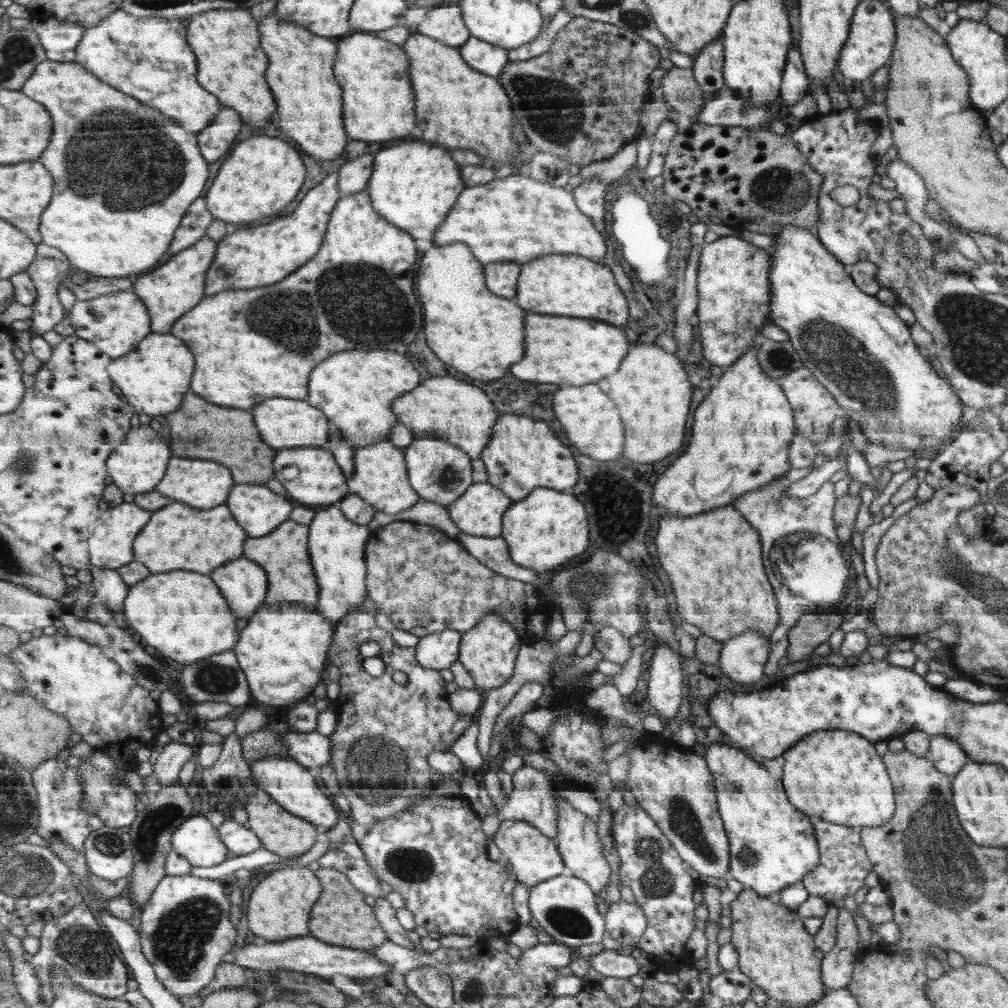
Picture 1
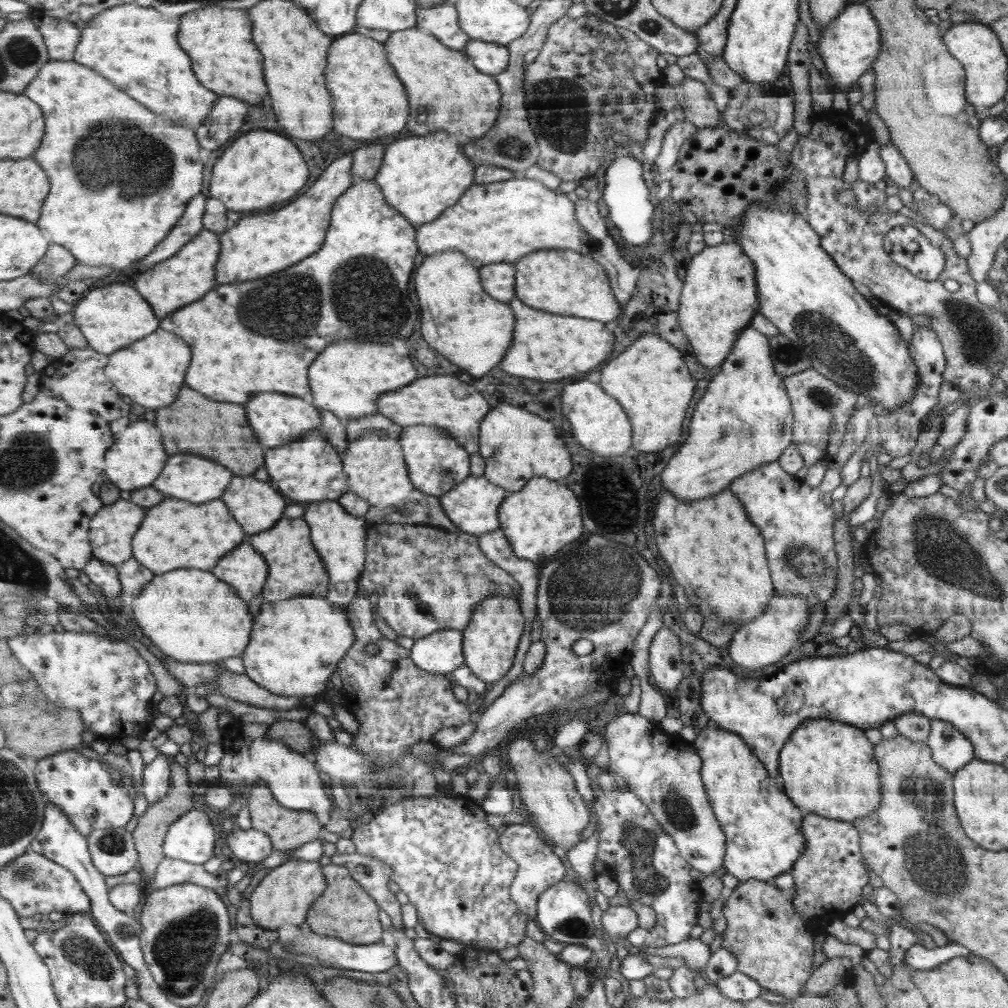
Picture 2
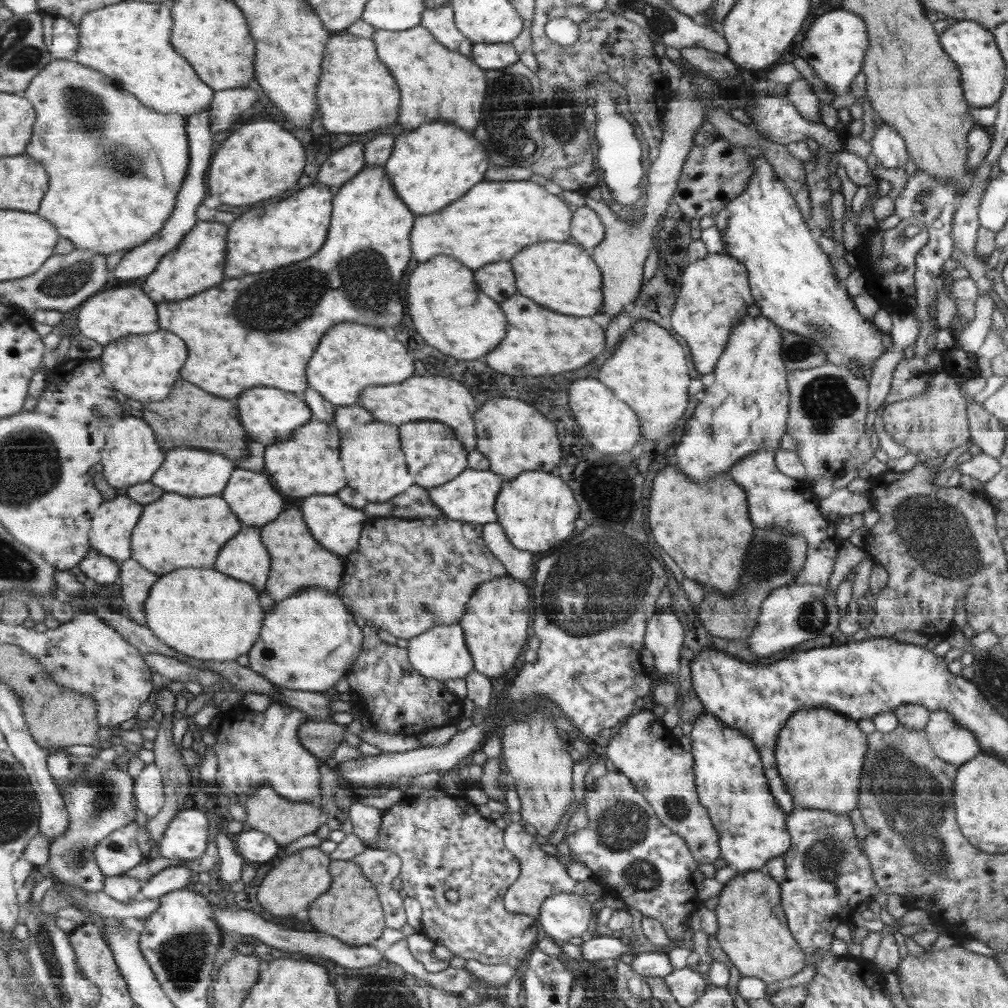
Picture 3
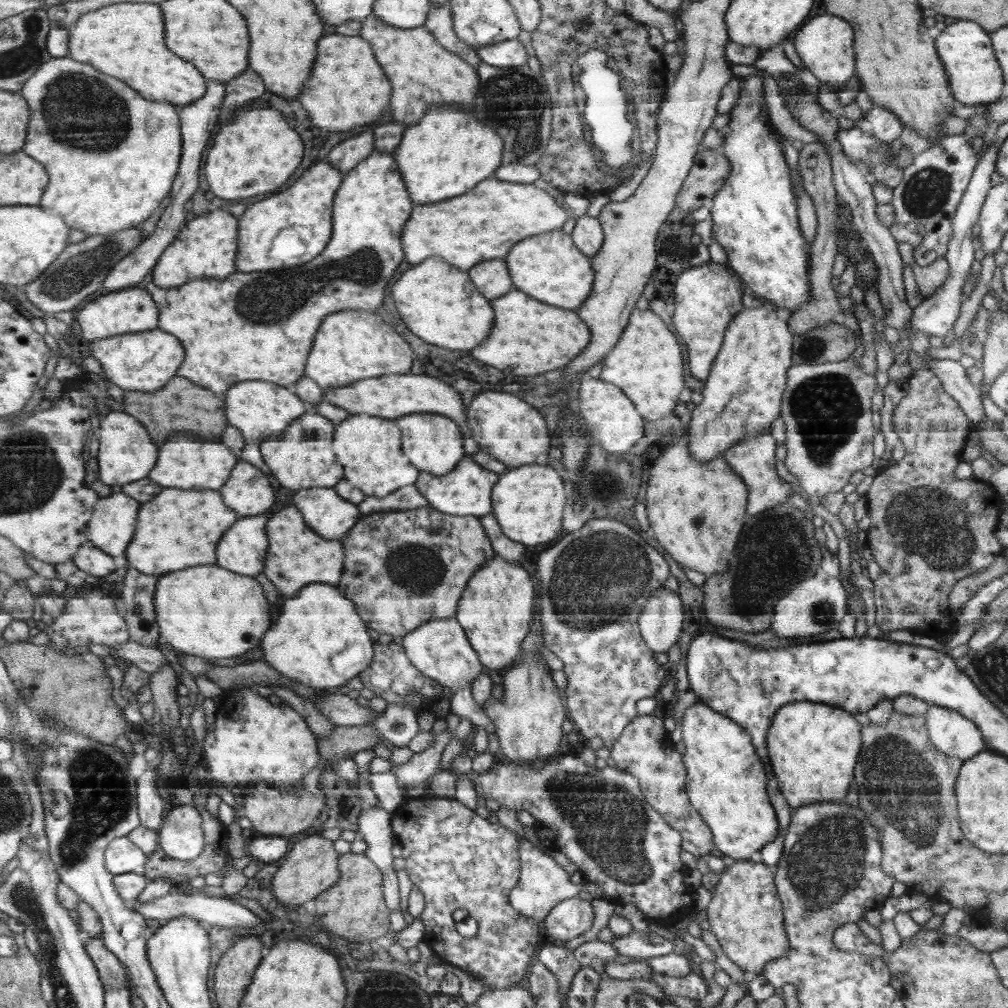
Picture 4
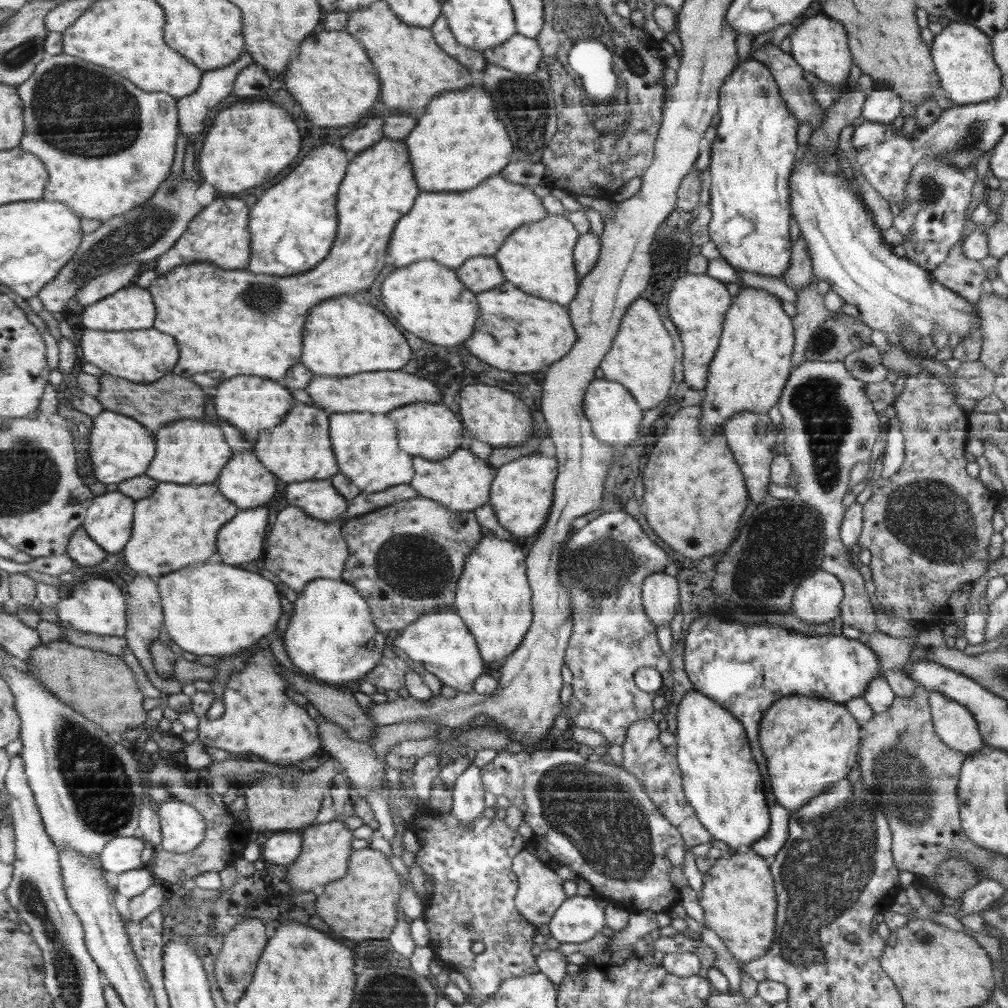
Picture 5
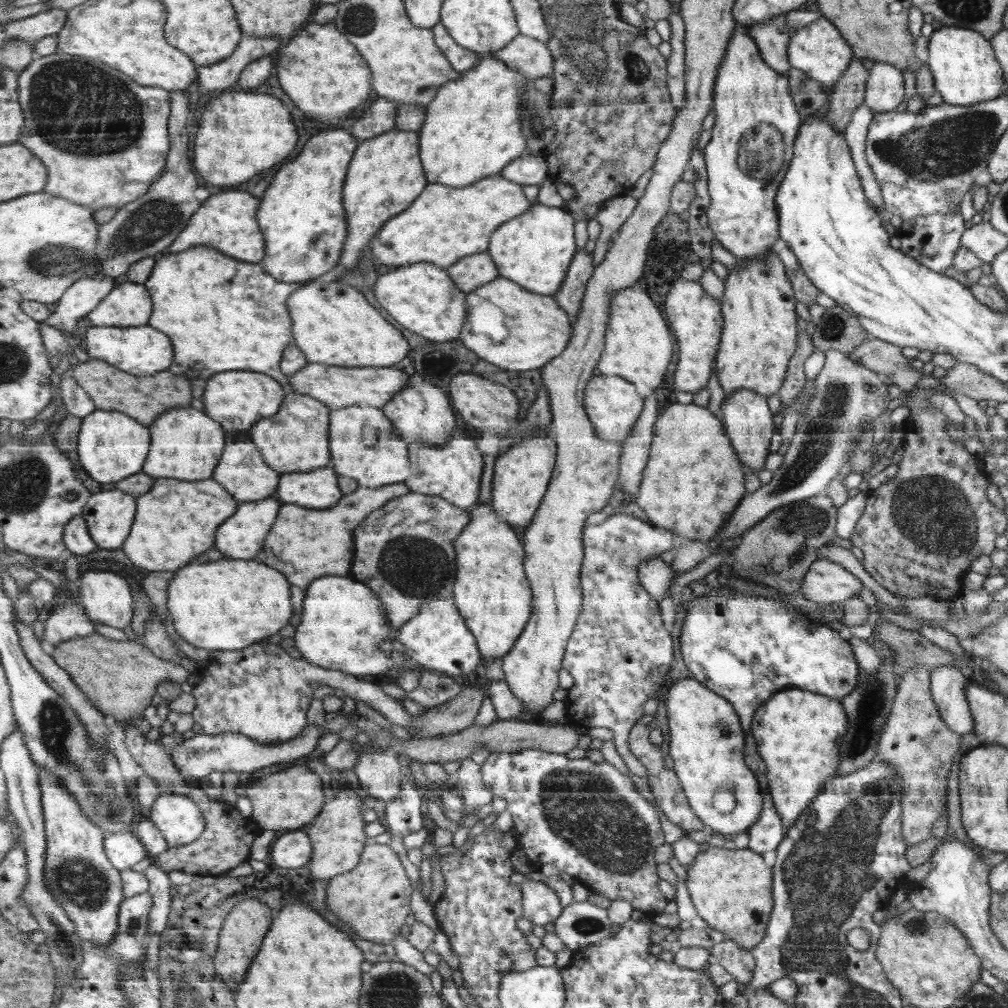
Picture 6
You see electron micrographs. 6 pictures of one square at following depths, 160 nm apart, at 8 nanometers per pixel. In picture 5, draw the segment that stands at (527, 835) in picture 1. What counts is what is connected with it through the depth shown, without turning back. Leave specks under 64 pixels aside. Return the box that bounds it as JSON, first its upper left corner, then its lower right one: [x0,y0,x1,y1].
[515,848,568,928]

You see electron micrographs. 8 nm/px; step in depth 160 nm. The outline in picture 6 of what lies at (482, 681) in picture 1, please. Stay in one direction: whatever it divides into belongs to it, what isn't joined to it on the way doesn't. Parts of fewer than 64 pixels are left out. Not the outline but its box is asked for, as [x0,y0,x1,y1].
[452,500,533,659]

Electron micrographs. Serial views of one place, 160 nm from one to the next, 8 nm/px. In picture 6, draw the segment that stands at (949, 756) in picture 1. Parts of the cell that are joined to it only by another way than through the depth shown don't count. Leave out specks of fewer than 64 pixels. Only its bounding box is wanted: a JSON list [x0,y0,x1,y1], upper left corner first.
[929,665,974,735]

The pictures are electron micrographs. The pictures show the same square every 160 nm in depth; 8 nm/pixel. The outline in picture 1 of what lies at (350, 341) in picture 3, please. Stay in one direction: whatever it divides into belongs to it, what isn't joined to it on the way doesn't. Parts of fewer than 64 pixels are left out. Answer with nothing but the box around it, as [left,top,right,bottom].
[306,349,420,448]

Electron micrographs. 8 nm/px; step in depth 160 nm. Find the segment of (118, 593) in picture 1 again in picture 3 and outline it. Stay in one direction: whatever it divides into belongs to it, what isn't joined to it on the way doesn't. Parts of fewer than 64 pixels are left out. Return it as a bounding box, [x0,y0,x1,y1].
[79,549,121,585]

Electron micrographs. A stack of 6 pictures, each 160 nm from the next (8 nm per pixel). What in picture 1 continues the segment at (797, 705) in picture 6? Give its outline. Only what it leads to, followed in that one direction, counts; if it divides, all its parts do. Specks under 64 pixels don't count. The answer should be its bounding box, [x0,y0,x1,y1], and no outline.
[782,731,895,827]

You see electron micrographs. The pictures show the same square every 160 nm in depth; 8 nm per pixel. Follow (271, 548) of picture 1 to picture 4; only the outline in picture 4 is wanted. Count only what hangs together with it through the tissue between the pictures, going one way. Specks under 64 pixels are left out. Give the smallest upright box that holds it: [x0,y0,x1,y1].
[264,506,344,598]

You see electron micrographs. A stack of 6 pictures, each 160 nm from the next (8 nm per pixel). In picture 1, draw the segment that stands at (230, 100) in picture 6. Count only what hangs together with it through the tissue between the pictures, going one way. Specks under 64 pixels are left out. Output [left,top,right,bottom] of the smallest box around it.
[205,136,306,224]

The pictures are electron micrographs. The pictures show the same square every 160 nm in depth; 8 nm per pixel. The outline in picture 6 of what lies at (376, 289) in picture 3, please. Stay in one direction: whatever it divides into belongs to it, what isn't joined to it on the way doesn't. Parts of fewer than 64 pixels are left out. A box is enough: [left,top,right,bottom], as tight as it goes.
[146,129,427,392]

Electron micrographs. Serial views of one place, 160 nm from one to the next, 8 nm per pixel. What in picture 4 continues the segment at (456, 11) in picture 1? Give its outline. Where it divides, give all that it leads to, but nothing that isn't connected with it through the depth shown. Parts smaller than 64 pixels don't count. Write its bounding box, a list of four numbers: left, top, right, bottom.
[424,6,482,67]

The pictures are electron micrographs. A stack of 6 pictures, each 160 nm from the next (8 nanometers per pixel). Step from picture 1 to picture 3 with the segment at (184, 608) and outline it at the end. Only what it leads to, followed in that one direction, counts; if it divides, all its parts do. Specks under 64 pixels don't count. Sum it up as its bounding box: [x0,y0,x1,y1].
[146,568,264,661]

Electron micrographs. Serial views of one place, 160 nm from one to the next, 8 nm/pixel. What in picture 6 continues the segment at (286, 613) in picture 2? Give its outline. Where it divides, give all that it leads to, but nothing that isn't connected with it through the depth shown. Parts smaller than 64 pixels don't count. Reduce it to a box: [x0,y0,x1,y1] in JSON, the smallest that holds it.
[293,575,397,678]

